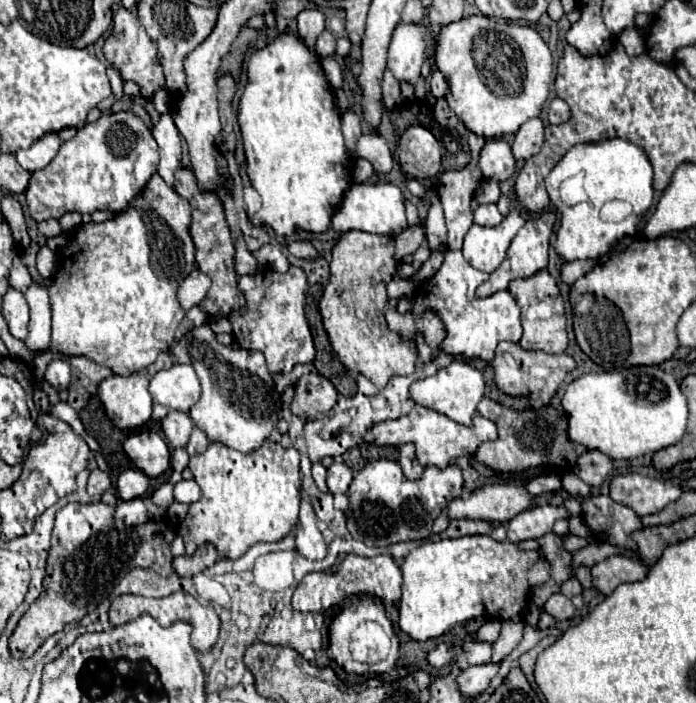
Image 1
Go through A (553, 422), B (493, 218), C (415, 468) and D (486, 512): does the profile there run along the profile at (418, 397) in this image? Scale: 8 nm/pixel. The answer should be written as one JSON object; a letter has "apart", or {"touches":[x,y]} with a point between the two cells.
{"A":{"touches":[477,403]},"B":"apart","C":"apart","D":"apart"}

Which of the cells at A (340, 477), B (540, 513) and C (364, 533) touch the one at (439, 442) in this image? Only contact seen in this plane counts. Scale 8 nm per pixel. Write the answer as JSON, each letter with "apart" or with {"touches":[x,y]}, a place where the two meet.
{"A":"apart","B":"apart","C":{"touches":[437,466]}}

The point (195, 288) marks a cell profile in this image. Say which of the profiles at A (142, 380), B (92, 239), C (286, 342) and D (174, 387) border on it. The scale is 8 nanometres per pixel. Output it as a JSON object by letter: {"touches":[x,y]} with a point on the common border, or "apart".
{"A":"apart","B":{"touches":[178,288]},"C":"apart","D":"apart"}

